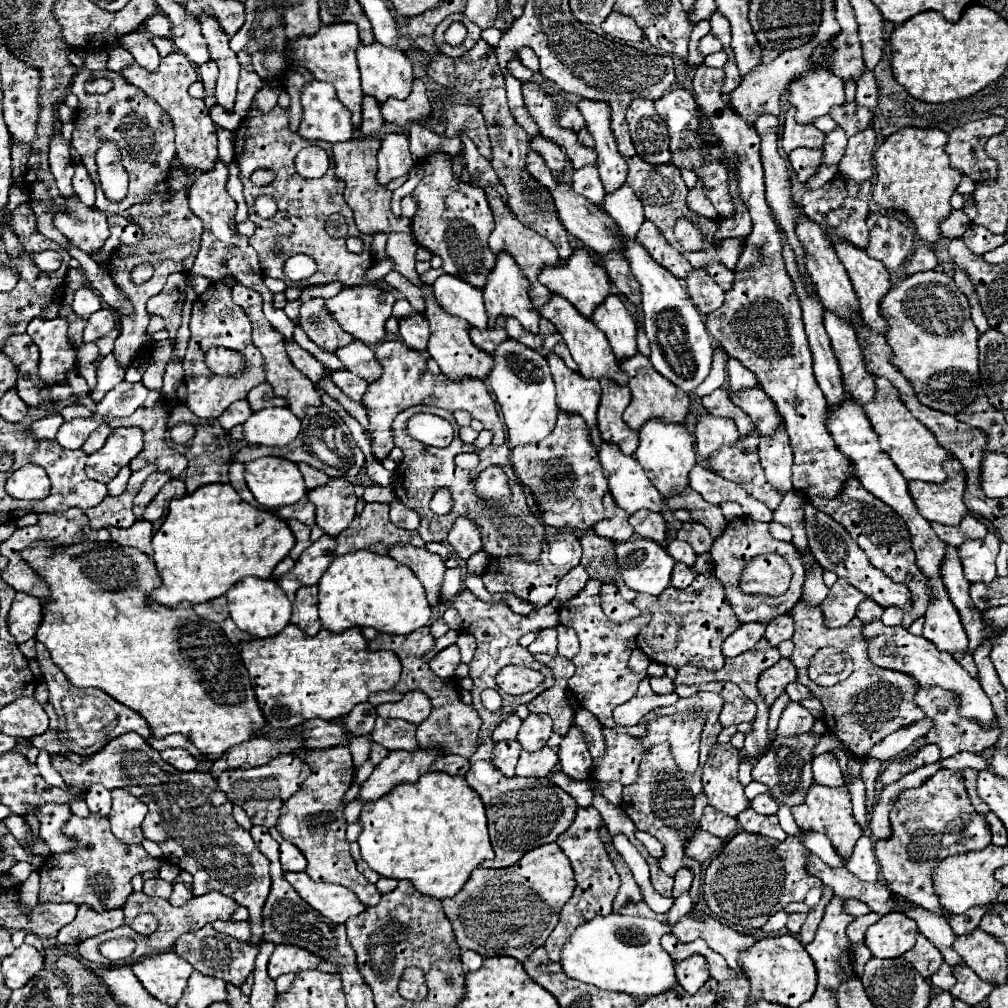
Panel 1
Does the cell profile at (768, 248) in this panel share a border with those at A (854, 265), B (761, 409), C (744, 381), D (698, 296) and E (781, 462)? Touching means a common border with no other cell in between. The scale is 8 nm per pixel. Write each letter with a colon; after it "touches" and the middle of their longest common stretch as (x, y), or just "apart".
A: apart
B: touches (773, 402)
C: touches (747, 369)
D: touches (721, 304)
E: touches (792, 453)

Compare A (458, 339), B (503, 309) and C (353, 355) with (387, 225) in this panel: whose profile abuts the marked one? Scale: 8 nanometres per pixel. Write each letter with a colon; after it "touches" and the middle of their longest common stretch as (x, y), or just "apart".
A: apart
B: apart
C: apart

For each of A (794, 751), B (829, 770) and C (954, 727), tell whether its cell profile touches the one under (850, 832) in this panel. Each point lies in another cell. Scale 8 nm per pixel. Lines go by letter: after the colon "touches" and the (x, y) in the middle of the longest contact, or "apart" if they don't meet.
A: touches (806, 798)
B: touches (829, 786)
C: apart

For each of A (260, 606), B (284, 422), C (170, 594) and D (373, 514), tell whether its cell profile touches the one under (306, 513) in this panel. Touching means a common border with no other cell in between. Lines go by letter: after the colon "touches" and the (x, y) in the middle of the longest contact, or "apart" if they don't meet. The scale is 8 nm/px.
A: apart
B: apart
C: touches (280, 517)
D: apart

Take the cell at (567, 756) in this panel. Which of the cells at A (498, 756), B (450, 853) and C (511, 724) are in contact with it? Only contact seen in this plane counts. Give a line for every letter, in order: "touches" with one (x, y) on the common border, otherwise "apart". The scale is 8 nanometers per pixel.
A: apart
B: apart
C: apart

